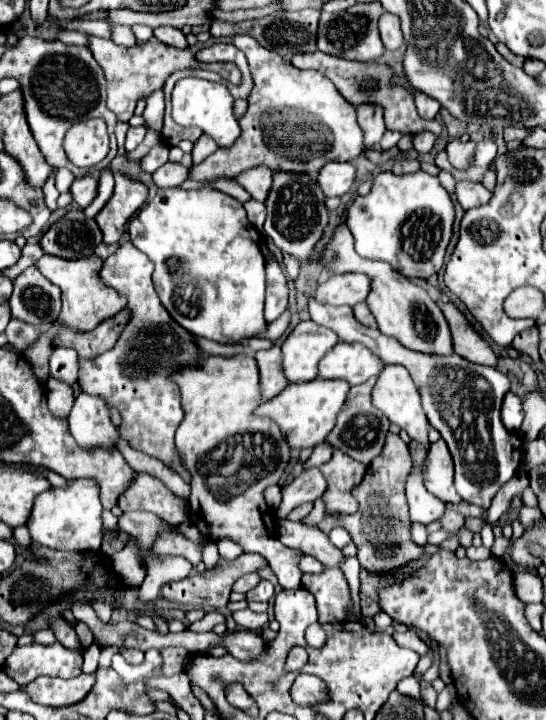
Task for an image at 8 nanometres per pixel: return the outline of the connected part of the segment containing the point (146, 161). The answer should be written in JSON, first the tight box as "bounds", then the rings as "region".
{"bounds":[141,144,169,172],"region":[[[157,144],[149,150],[149,154],[141,160],[141,168],[145,172],[155,172],[159,166],[163,166],[167,162],[167,156],[169,156],[169,148],[165,144]]]}

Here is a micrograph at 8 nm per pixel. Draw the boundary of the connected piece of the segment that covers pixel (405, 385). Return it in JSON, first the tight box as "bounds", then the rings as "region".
{"bounds":[373,366,429,444],"region":[[[385,366],[375,382],[375,388],[373,388],[373,406],[379,408],[387,418],[389,422],[397,424],[399,428],[403,428],[413,440],[419,440],[423,444],[429,444],[427,440],[427,432],[429,432],[429,422],[427,422],[427,416],[421,408],[421,398],[419,398],[419,392],[409,376],[409,372],[403,368],[403,366]]]}

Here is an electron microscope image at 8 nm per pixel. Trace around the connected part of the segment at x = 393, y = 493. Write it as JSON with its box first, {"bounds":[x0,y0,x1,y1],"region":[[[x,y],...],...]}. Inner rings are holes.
{"bounds":[341,434,423,572],"region":[[[387,434],[385,446],[377,458],[367,468],[367,474],[359,486],[353,488],[353,496],[359,502],[359,510],[349,516],[341,516],[341,526],[351,534],[357,556],[363,568],[371,572],[387,572],[399,566],[405,566],[411,560],[417,560],[423,554],[423,548],[417,546],[411,536],[411,520],[405,498],[405,480],[411,470],[411,456],[407,444],[397,434]]]}

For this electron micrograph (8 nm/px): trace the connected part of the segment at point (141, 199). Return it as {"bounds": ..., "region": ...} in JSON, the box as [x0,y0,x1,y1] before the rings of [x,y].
{"bounds":[95,174,147,244],"region":[[[115,174],[115,192],[95,218],[103,232],[105,244],[117,242],[123,236],[125,224],[145,204],[145,200],[147,188],[141,182],[131,180],[123,174]]]}

